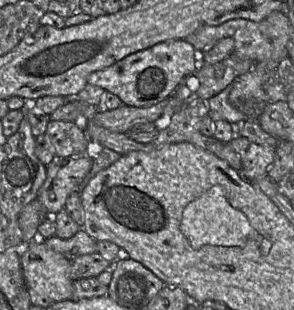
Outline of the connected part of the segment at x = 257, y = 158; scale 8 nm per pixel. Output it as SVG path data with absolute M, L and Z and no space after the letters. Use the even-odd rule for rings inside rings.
M238 134L228 144L241 159L242 169L239 173L242 177L255 181L267 175L274 161L275 149L251 142Z

